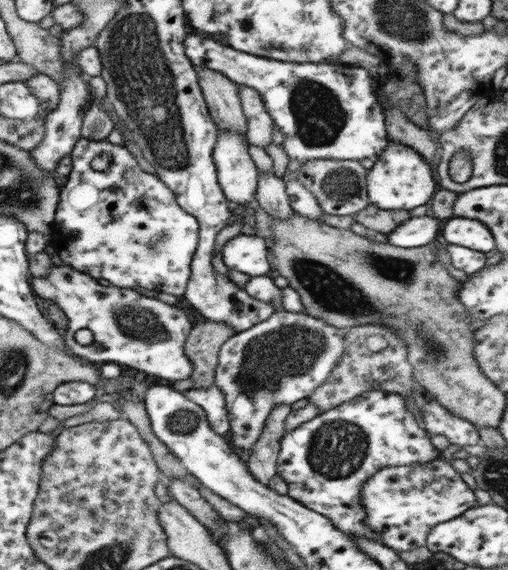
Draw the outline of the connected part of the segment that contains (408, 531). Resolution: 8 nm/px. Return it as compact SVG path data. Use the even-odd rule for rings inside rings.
M441 457L432 462L378 470L365 481L360 499L366 512L364 521L379 534L381 542L394 551L426 546L430 529L478 506L473 489L463 481L461 473Z

